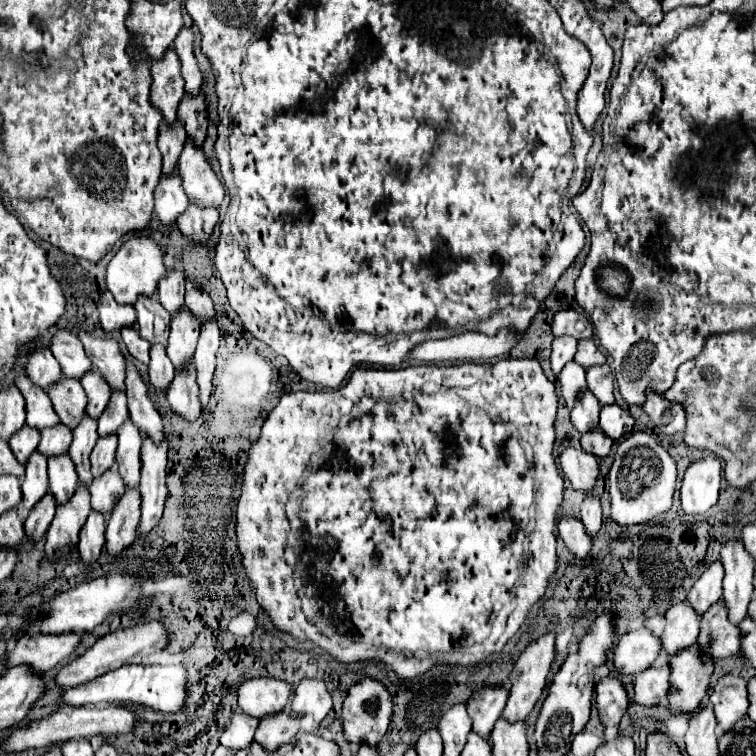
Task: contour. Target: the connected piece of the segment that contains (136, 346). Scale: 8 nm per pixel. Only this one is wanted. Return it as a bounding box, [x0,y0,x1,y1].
[122,326,150,364]

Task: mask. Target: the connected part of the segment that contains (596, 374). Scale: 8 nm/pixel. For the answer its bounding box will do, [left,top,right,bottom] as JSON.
[586,364,614,404]

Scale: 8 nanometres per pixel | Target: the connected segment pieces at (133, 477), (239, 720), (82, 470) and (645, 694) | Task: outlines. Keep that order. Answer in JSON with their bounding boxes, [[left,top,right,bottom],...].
[[116,418,140,486],[220,710,258,750],[68,414,98,484],[634,666,670,706]]

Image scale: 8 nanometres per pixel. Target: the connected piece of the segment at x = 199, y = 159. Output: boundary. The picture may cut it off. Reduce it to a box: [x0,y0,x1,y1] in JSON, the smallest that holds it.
[178,138,224,206]

